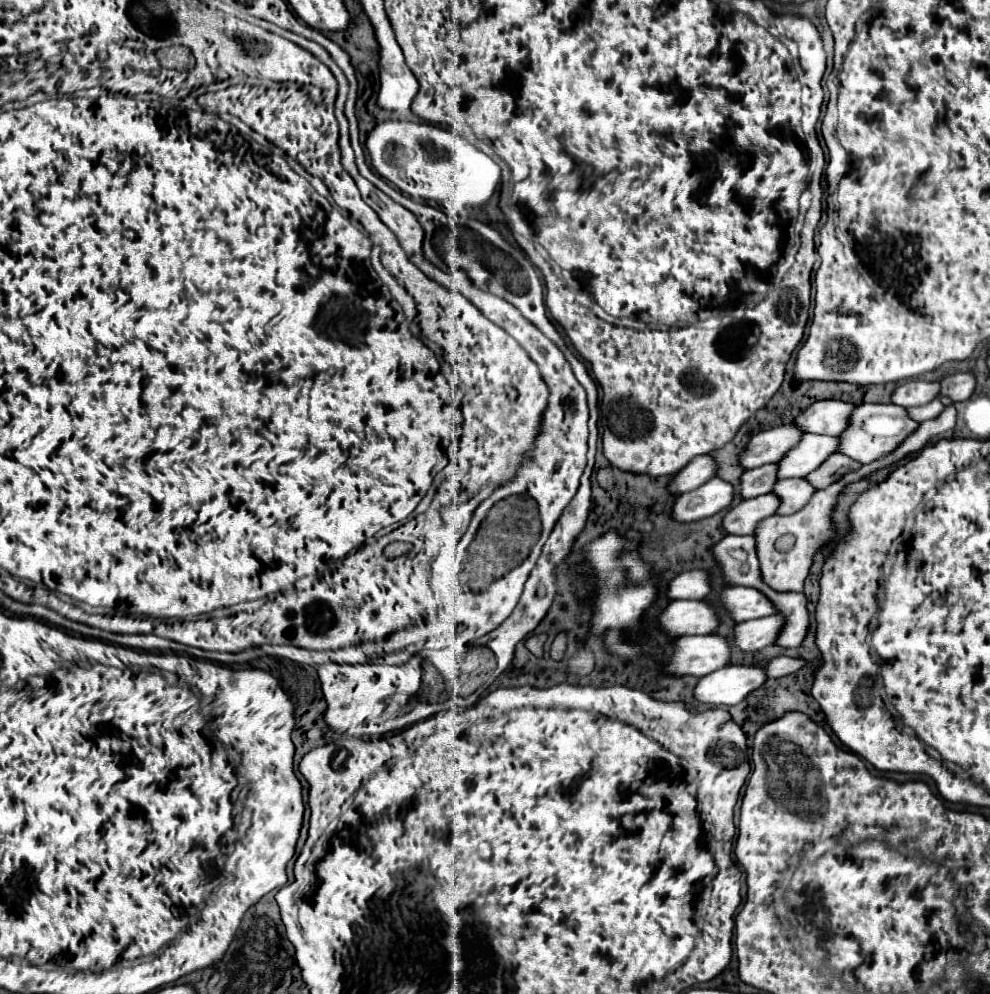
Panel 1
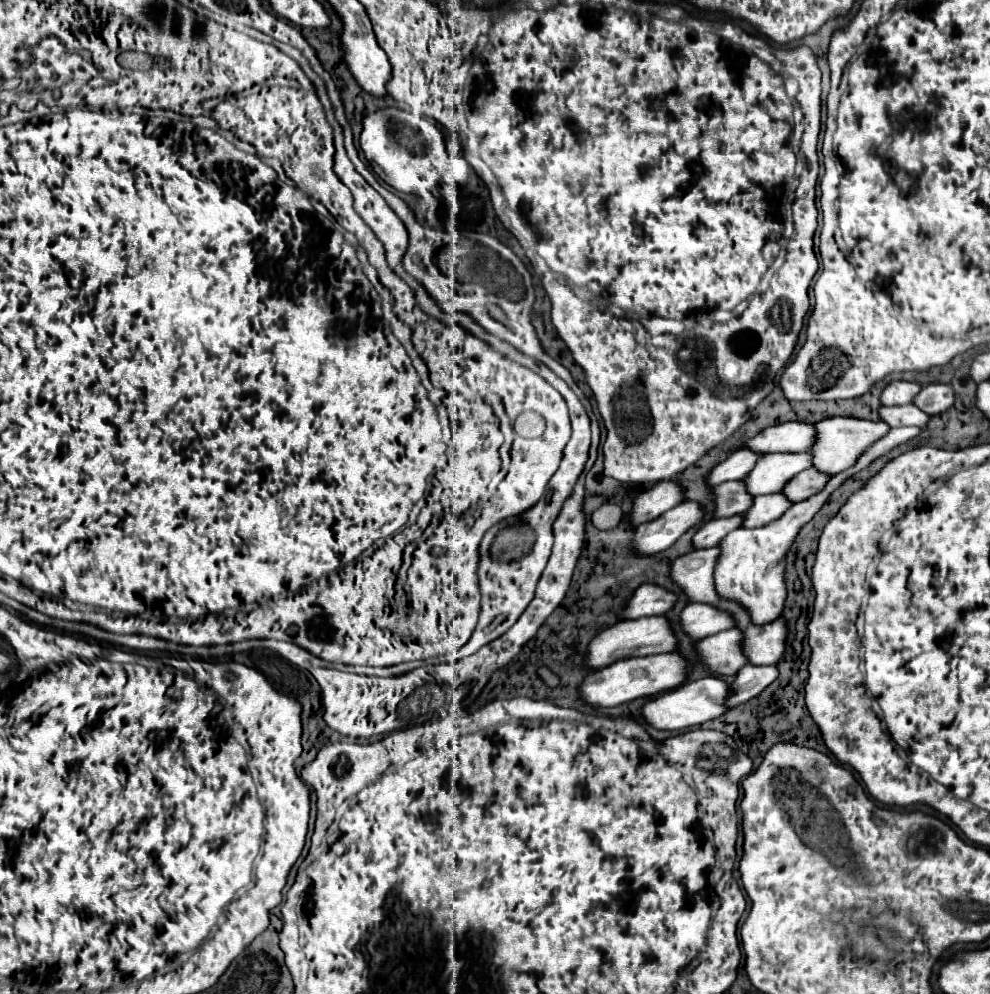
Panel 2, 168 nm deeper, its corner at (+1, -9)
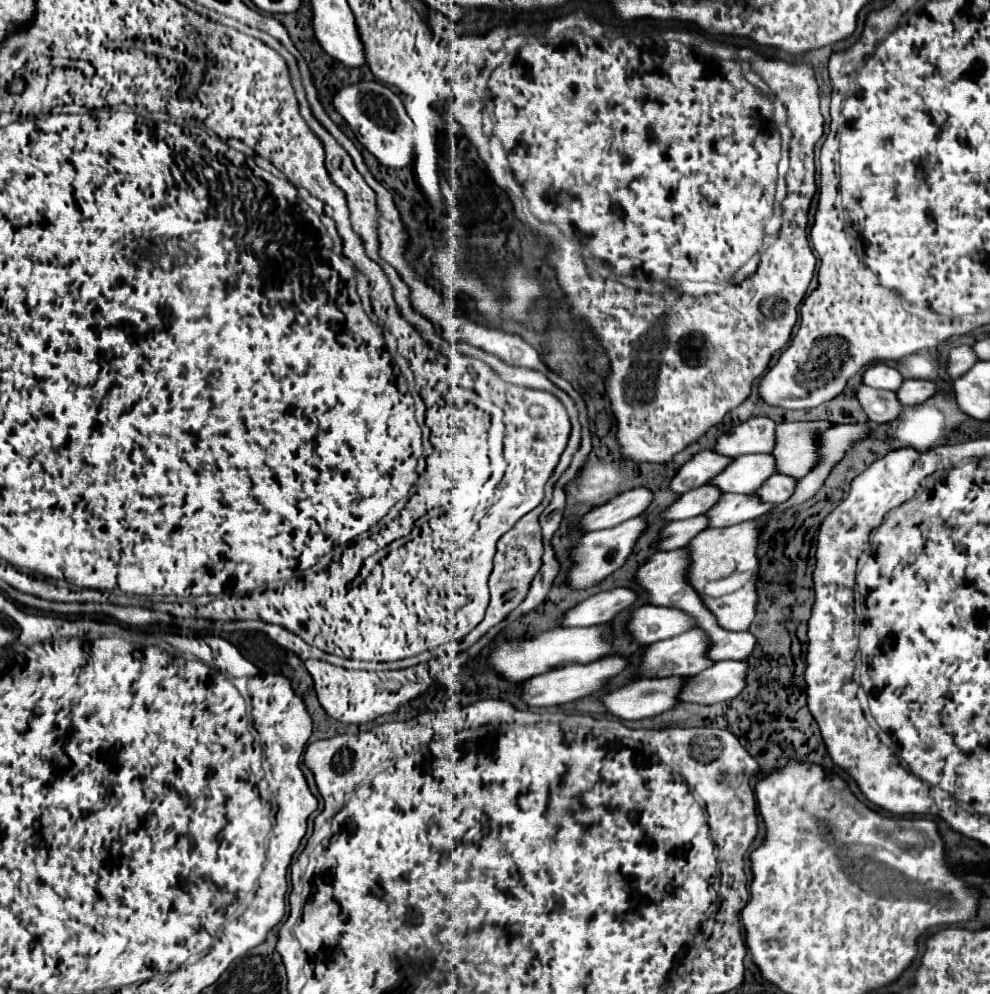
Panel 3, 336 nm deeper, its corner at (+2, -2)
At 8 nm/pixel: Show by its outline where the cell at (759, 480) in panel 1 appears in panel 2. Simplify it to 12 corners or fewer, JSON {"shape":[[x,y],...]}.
{"shape":[[744,482],[712,488],[714,518],[744,514],[752,496]]}

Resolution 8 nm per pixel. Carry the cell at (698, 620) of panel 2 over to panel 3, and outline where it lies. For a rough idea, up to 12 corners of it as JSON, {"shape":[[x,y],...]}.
{"shape":[[657,605],[631,613],[627,627],[643,645],[695,629],[687,613]]}

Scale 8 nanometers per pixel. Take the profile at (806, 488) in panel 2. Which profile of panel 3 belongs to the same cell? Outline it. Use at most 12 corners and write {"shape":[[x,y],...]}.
{"shape":[[775,473],[759,487],[761,501],[773,505],[795,493],[795,477]]}

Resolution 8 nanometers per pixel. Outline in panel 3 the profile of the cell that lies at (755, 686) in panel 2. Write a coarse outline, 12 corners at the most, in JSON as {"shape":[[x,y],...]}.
{"shape":[[719,661],[689,677],[679,699],[731,701],[747,687],[747,661]]}

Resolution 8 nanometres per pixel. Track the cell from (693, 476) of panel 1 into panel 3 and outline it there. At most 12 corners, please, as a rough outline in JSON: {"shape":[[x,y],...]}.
{"shape":[[633,487],[591,509],[577,525],[583,531],[615,527],[641,515],[653,491]]}

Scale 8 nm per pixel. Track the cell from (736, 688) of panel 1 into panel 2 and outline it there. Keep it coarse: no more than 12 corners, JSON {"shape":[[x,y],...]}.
{"shape":[[690,680],[648,700],[642,718],[682,730],[724,714],[728,684]]}

